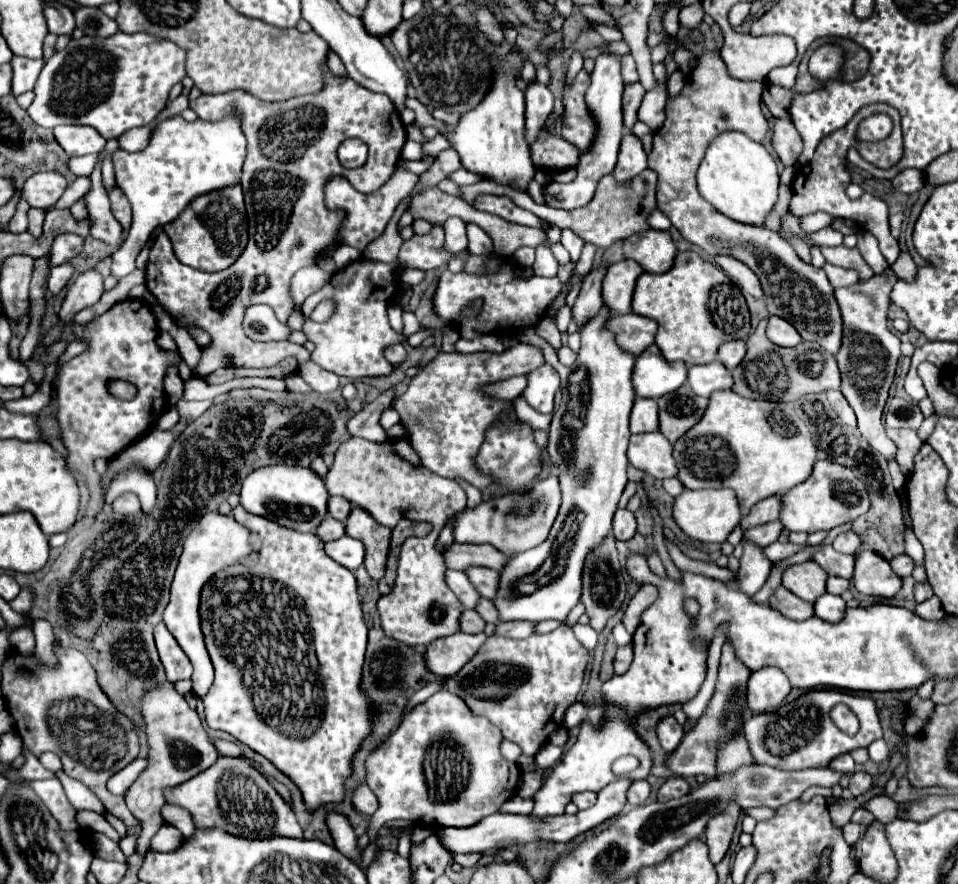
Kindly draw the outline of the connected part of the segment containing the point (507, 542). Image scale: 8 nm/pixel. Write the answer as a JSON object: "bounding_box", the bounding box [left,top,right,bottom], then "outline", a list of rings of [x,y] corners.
{"bounding_box":[448,472,560,558],"outline":[[[552,472],[546,480],[538,480],[530,496],[498,496],[490,502],[482,502],[476,508],[464,508],[456,512],[448,522],[452,524],[454,542],[472,542],[472,544],[492,544],[508,558],[524,550],[538,546],[546,540],[554,518],[560,508],[560,486],[558,474]]]}

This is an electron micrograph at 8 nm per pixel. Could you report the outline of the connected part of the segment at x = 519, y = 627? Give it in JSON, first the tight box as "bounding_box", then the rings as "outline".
{"bounding_box":[494,622,534,638],"outline":[[[502,622],[496,626],[494,636],[506,636],[506,638],[528,638],[534,630],[532,622]]]}

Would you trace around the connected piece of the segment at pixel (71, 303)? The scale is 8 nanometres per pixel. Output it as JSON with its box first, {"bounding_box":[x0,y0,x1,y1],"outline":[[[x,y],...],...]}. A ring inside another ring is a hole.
{"bounding_box":[58,268,104,324],"outline":[[[92,268],[92,270],[78,274],[76,282],[72,282],[72,286],[70,286],[70,290],[62,302],[62,308],[58,312],[60,320],[70,324],[72,316],[78,310],[96,304],[102,294],[104,294],[104,276],[98,270]]]}

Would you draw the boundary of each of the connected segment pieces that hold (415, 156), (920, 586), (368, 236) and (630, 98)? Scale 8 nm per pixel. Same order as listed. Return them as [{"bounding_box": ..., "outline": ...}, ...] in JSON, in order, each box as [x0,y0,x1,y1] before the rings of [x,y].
[{"bounding_box":[402,140,424,160],"outline":[[[406,140],[404,146],[402,146],[402,158],[408,158],[408,160],[422,160],[422,158],[424,158],[424,152],[422,152],[422,148],[420,148],[418,142]]]},{"bounding_box":[914,582,934,602],"outline":[[[916,582],[916,584],[914,584],[914,596],[916,596],[916,602],[928,600],[932,594],[934,594],[934,592],[932,592],[932,588],[930,588],[928,582]]]},{"bounding_box":[324,170,418,252],"outline":[[[396,170],[392,176],[392,182],[384,184],[378,192],[374,194],[362,194],[358,190],[354,190],[342,176],[334,176],[326,182],[324,186],[324,202],[326,208],[330,210],[348,210],[346,218],[342,220],[342,230],[338,230],[338,244],[348,244],[352,248],[358,248],[360,252],[366,250],[366,246],[376,240],[378,236],[384,234],[384,228],[388,224],[388,220],[392,218],[396,206],[400,204],[400,200],[404,196],[408,196],[408,192],[414,188],[418,176],[410,174],[406,170]]]},{"bounding_box":[622,84,644,130],"outline":[[[628,84],[624,88],[624,94],[622,94],[622,114],[624,114],[624,128],[630,130],[634,126],[634,122],[638,120],[638,108],[640,108],[640,102],[642,102],[642,96],[644,96],[644,88],[642,84]]]}]

